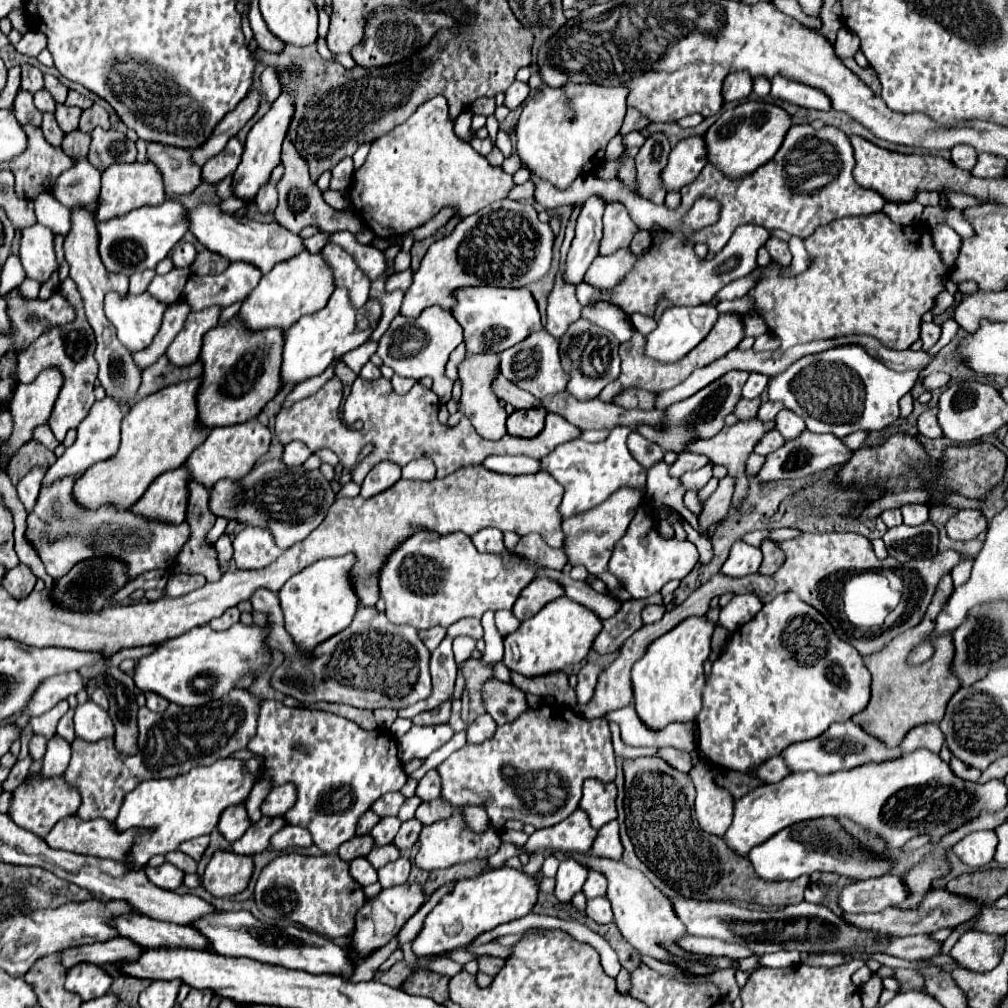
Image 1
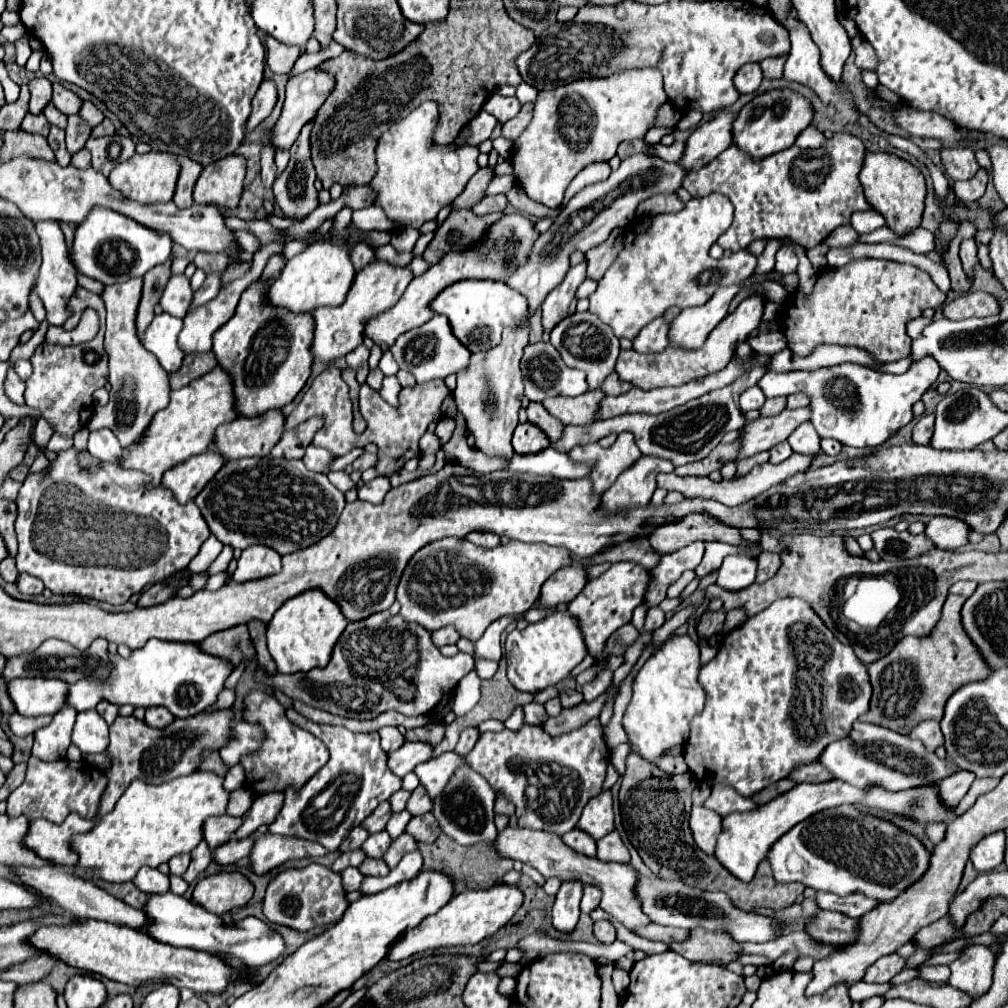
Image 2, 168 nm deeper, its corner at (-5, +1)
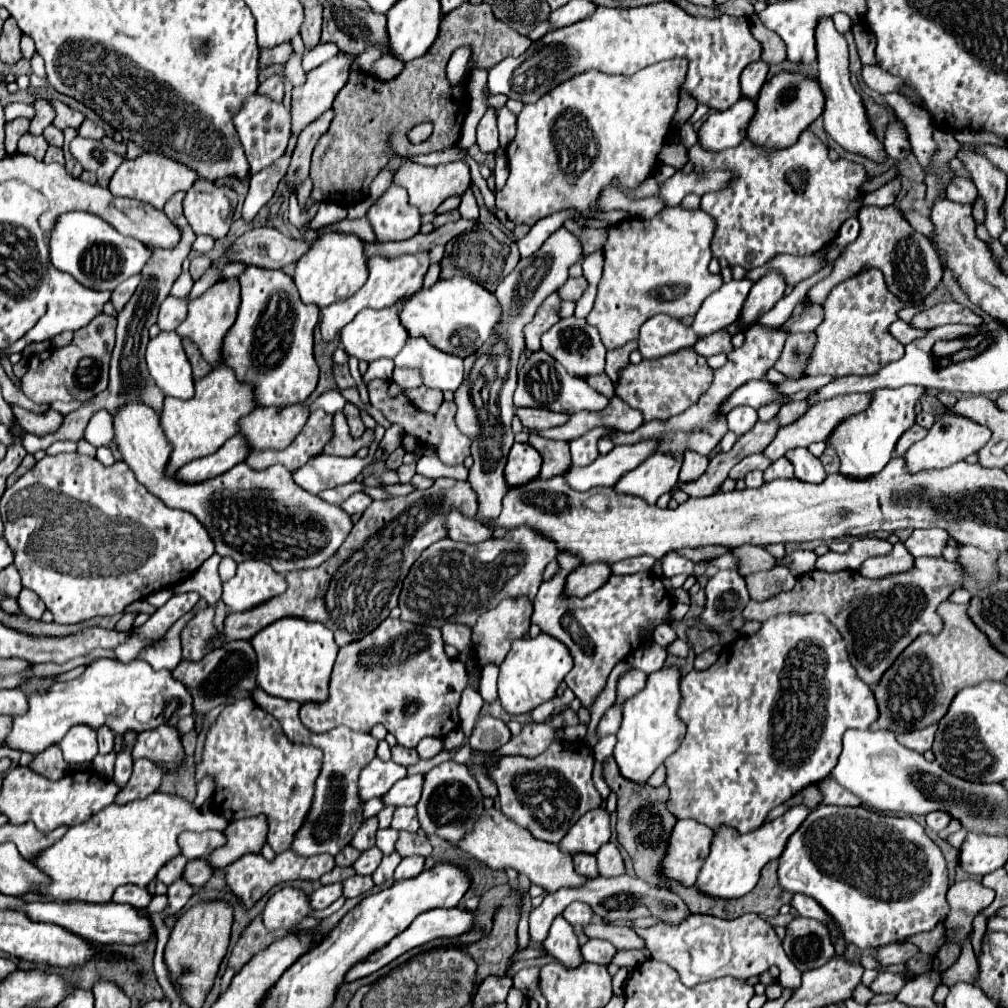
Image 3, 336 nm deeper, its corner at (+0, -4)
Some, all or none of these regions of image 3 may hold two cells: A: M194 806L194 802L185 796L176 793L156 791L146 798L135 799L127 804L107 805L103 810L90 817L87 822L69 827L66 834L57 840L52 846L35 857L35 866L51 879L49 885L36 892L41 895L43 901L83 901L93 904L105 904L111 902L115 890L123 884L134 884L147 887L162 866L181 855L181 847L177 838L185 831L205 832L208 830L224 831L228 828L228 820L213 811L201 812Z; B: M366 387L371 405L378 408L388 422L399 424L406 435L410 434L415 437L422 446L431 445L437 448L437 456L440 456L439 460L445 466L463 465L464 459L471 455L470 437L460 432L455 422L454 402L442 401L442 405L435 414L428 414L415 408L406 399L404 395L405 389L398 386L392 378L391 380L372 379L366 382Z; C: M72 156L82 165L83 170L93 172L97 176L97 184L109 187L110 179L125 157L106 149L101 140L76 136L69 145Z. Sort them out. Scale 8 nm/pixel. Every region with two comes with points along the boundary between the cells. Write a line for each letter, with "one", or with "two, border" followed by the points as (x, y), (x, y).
A: one
B: one
C: one

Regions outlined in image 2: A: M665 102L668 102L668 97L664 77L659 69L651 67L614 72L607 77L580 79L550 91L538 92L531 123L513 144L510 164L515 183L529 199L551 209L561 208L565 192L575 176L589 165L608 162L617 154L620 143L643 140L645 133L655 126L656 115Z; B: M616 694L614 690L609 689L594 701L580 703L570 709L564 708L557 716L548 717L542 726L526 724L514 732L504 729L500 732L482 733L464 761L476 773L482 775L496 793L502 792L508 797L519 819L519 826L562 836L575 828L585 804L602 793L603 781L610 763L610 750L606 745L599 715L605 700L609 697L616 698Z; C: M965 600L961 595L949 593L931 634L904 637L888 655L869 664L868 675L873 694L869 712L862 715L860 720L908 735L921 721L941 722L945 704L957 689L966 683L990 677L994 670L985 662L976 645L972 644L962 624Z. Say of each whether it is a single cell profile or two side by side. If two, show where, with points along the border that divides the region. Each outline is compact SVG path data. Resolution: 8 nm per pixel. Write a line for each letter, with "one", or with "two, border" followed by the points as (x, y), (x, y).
A: one
B: two, border (598, 718), (593, 717), (581, 726), (558, 735), (551, 735), (541, 727)
C: one

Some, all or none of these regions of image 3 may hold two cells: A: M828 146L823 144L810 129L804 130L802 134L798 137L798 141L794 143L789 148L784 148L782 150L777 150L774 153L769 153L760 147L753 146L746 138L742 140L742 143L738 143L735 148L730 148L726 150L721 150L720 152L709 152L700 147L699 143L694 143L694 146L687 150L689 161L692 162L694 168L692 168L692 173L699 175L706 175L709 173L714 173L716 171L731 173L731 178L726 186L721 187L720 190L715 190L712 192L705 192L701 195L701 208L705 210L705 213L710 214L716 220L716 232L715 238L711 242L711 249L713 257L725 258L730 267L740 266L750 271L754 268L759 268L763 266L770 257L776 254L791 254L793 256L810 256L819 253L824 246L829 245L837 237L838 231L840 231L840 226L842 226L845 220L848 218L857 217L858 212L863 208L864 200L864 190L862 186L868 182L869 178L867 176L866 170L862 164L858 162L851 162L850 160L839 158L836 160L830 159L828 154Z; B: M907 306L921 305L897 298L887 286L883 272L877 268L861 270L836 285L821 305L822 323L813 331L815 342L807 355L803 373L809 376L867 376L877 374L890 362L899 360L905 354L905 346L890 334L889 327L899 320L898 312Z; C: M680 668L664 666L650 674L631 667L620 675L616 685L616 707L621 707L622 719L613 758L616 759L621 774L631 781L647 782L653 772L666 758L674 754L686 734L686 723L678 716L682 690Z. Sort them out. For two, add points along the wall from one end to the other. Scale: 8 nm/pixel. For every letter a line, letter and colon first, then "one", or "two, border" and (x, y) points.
A: one
B: one
C: two, border (647, 675), (640, 691), (630, 697), (621, 707)

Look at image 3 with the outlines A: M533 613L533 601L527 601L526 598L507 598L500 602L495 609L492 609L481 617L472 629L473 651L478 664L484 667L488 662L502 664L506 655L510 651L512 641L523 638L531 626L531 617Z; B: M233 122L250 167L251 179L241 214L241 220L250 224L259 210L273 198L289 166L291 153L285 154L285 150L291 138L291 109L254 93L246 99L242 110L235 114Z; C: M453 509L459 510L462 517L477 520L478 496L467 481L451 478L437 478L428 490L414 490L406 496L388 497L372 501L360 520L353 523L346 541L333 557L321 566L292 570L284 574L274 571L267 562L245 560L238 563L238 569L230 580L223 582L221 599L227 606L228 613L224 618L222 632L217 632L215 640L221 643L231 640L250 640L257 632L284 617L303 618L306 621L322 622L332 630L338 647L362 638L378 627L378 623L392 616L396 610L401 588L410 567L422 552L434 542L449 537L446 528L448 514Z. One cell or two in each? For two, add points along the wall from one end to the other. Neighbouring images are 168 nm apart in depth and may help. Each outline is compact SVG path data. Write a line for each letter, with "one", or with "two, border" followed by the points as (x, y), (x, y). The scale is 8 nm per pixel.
A: one
B: two, border (285, 154), (282, 154), (272, 163), (250, 176)
C: two, border (283, 574), (286, 589), (281, 593), (243, 611), (228, 611)

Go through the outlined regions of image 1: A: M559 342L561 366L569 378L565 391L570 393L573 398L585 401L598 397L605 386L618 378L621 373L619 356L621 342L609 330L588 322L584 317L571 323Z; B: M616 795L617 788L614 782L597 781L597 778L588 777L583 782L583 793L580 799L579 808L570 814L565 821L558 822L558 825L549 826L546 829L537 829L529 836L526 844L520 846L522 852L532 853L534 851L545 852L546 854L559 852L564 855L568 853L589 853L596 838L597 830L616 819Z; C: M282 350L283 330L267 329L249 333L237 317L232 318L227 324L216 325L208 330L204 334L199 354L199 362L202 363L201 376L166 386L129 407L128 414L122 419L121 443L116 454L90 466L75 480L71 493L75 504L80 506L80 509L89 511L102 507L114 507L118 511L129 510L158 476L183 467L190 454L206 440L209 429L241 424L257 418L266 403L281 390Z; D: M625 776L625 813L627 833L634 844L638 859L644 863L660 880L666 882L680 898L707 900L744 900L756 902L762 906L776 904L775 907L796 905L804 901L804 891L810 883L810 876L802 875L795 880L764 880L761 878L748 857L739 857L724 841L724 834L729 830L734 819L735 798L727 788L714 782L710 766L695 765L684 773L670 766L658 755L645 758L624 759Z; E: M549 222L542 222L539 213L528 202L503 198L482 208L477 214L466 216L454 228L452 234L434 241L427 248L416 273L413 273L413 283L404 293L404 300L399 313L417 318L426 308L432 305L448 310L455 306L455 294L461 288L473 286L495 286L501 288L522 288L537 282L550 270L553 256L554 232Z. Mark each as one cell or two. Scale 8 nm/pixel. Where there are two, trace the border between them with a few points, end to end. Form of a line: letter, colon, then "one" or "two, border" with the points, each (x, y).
A: one
B: two, border (579, 807), (585, 812), (589, 823), (596, 831)
C: two, border (199, 378), (199, 385), (195, 394), (195, 422), (200, 427), (208, 429)
D: two, border (689, 773), (696, 792), (694, 816), (698, 824), (707, 832), (722, 837)
E: one

